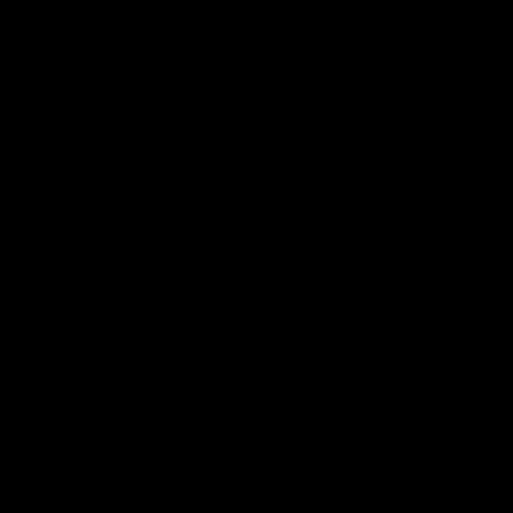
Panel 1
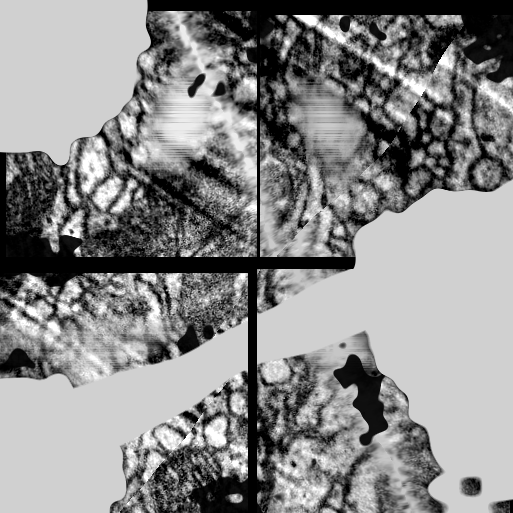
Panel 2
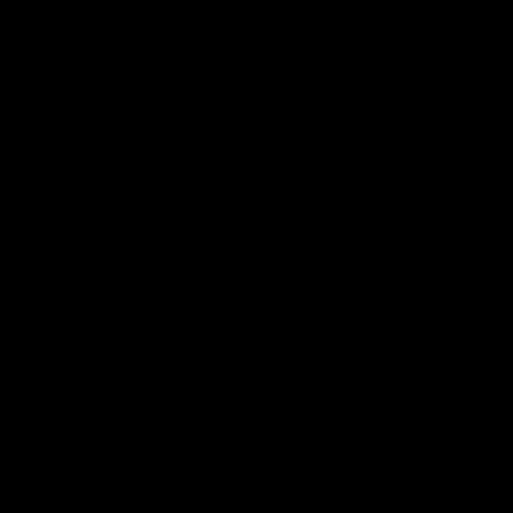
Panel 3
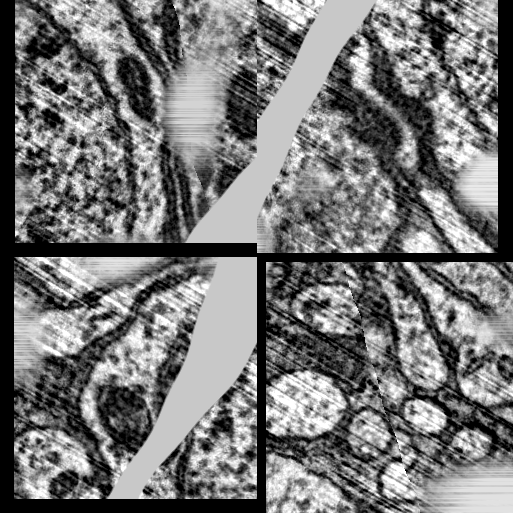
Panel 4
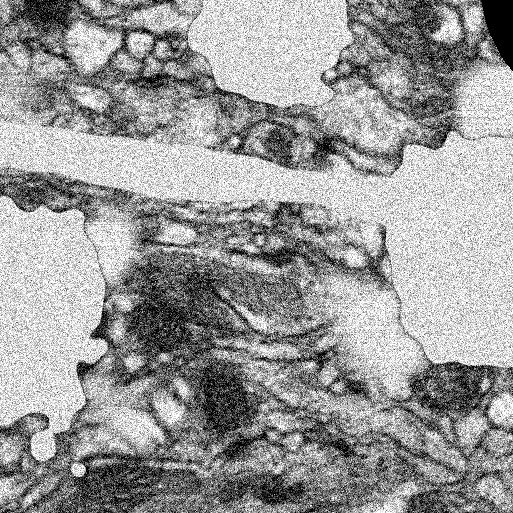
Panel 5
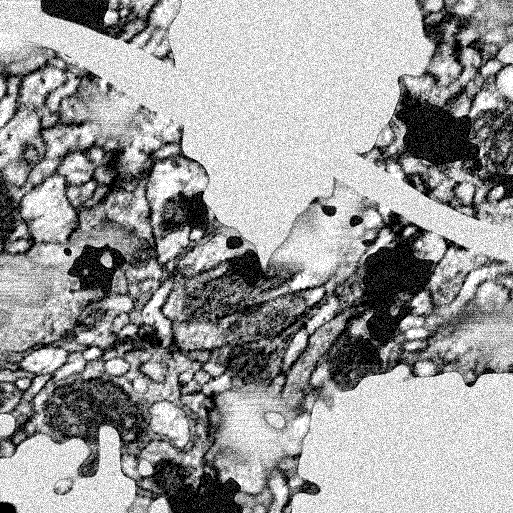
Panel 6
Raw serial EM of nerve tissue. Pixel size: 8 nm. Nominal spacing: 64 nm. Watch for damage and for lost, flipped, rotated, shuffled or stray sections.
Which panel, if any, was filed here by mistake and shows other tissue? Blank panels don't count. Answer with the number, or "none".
4

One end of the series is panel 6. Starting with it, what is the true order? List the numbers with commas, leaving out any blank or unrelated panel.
6, 5, 2

